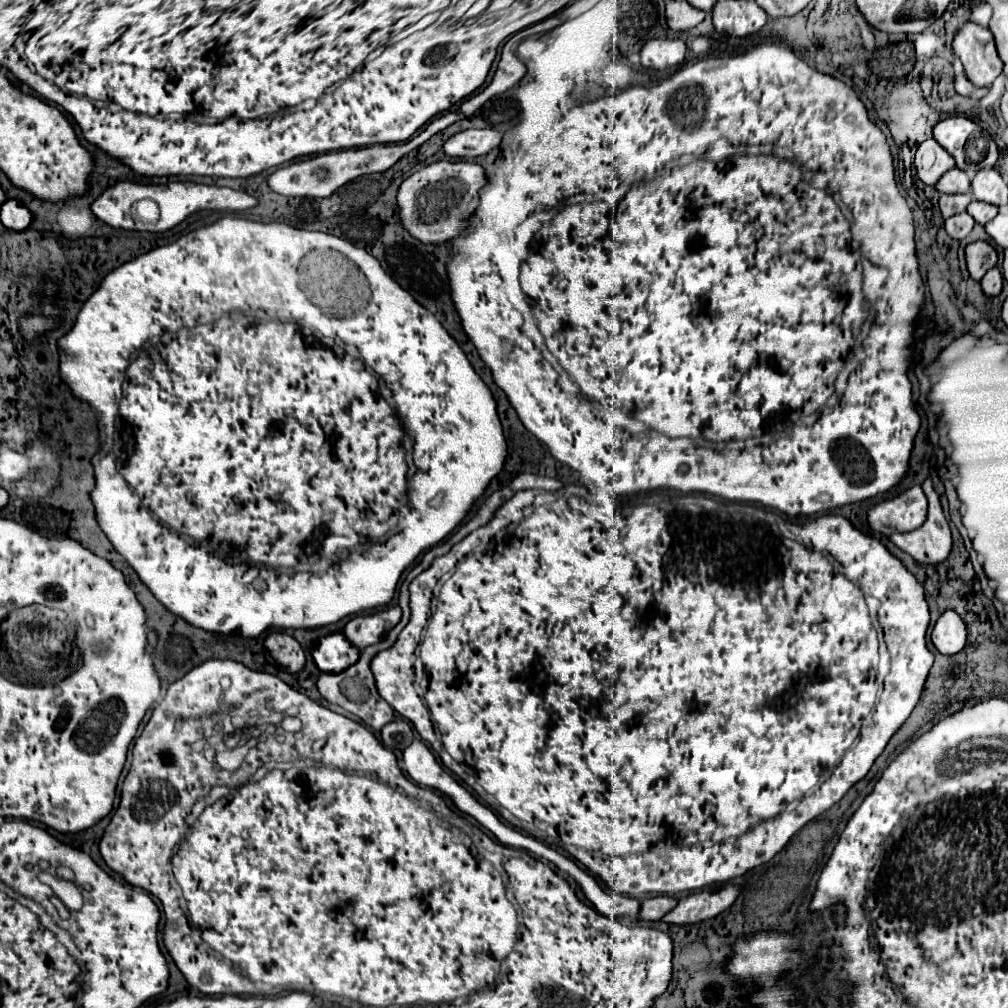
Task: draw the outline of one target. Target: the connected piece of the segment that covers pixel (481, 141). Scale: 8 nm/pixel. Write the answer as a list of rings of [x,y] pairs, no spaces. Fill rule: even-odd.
[[[463,130],[451,136],[443,150],[453,158],[477,158],[499,146],[501,134],[495,130]]]

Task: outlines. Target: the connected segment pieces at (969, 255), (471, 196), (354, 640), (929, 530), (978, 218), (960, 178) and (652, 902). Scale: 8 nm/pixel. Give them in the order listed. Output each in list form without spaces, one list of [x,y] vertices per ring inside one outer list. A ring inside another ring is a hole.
[[[983,240],[971,242],[965,248],[965,260],[969,276],[979,282],[987,270],[991,270],[997,264],[997,252]]]
[[[439,160],[409,176],[397,194],[401,222],[411,236],[425,244],[451,240],[465,228],[465,220],[479,204],[479,188],[485,184],[485,172],[475,162]]]
[[[391,606],[387,610],[375,612],[375,614],[361,614],[349,620],[343,628],[345,638],[359,650],[377,644],[381,638],[389,634],[391,628],[401,620],[401,608]]]
[[[927,478],[923,484],[923,492],[929,500],[929,516],[927,522],[907,534],[893,534],[891,542],[899,546],[903,552],[913,556],[919,564],[941,564],[947,560],[951,552],[951,530],[945,520],[941,502],[937,492],[933,490],[931,478]]]
[[[971,200],[971,204],[969,204],[967,212],[973,216],[973,220],[975,220],[977,224],[987,224],[989,220],[993,220],[993,218],[997,216],[999,208],[997,208],[997,206],[993,206],[993,204],[987,204],[987,202]]]
[[[953,168],[941,176],[935,188],[945,194],[967,194],[971,190],[971,180],[963,170]]]
[[[651,896],[643,900],[639,918],[641,920],[661,920],[675,906],[677,906],[677,898],[673,896]]]

